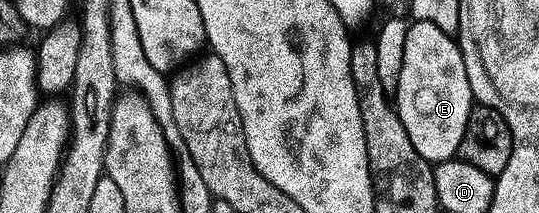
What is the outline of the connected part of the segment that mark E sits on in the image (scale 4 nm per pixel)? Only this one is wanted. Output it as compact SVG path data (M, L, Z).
M415 21L410 26L399 90L393 100L401 123L405 131L409 131L409 139L413 139L413 147L417 147L421 159L436 166L459 157L459 148L477 102L469 83L463 51L452 34L441 31L441 27L433 23Z

